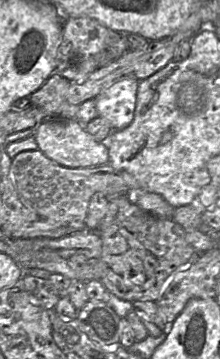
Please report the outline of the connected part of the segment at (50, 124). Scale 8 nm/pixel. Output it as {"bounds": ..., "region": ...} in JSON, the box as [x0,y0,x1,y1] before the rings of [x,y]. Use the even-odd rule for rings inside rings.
{"bounds":[34,119,108,168],"region":[[[46,119],[40,122],[34,131],[38,149],[59,165],[70,168],[96,167],[108,164],[107,146],[96,142],[78,120]]]}

